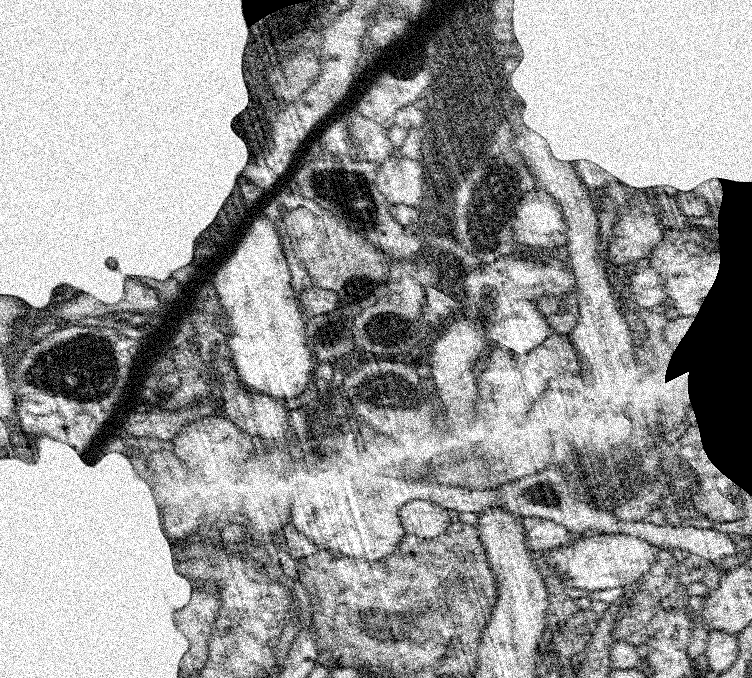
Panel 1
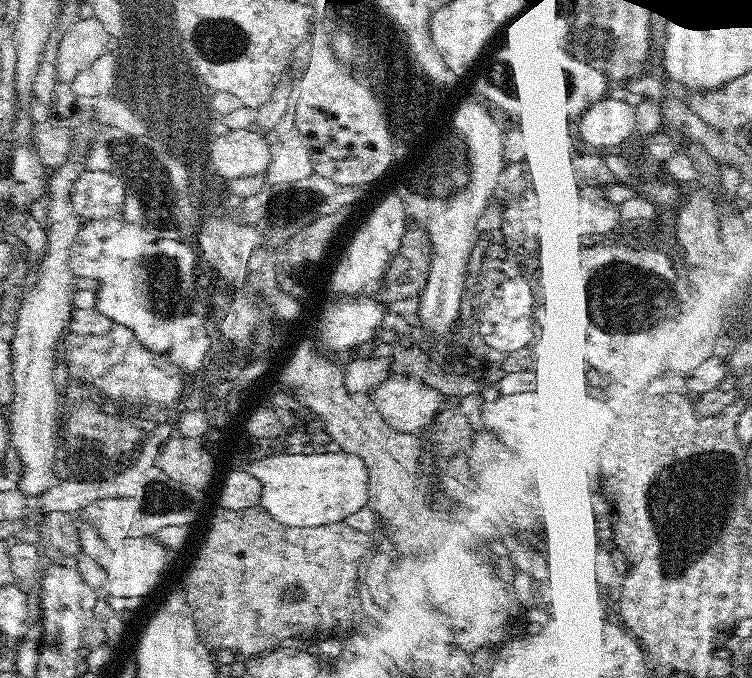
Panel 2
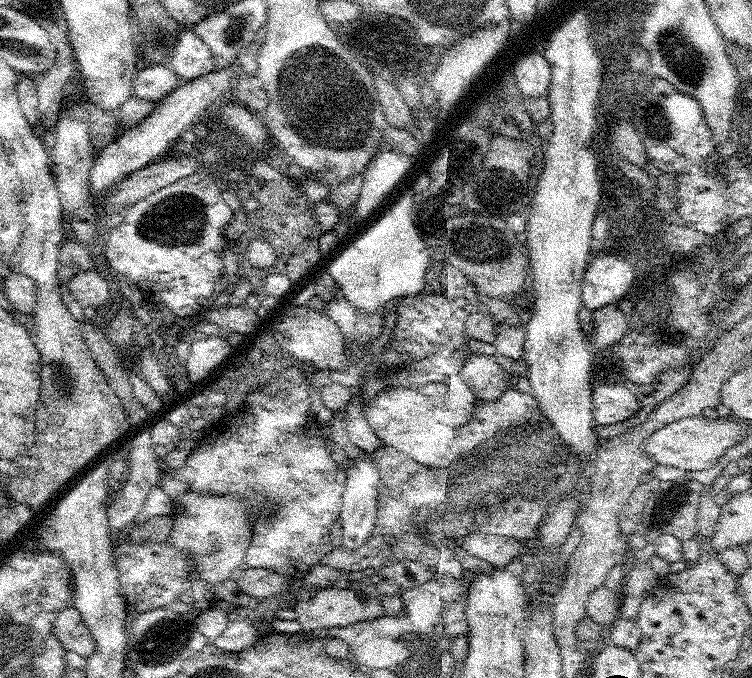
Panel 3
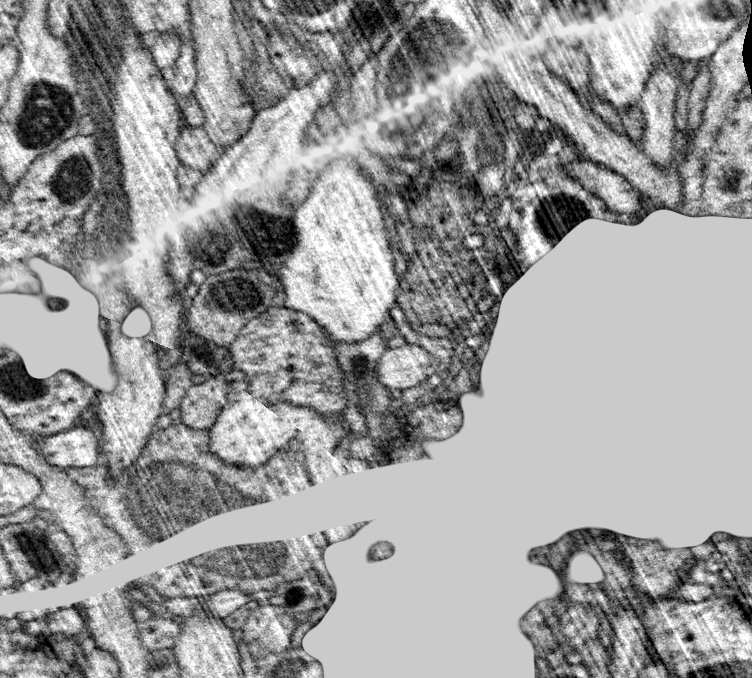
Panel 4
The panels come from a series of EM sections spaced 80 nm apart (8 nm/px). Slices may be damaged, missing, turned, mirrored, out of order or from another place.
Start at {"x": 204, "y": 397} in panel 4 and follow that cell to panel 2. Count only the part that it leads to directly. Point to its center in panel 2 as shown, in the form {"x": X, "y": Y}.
{"x": 232, "y": 490}

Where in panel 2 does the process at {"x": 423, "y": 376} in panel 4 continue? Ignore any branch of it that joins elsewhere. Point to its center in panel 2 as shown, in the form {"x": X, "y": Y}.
{"x": 405, "y": 404}

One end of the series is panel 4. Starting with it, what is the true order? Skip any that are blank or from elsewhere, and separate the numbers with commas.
4, 3, 1, 2

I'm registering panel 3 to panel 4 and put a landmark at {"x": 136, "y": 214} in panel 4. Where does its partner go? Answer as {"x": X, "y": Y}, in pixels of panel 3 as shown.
{"x": 593, "y": 158}

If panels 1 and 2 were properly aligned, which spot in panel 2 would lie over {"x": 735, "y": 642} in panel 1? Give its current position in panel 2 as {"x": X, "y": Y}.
{"x": 3, "y": 606}

